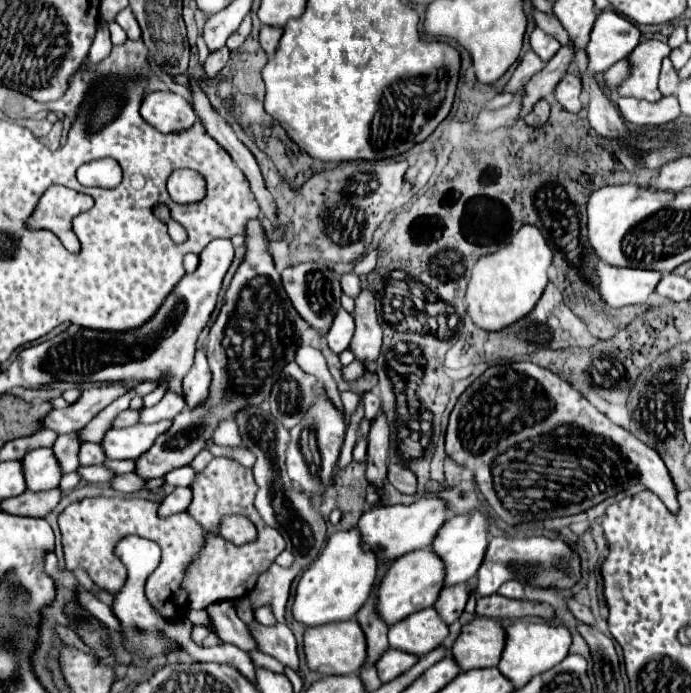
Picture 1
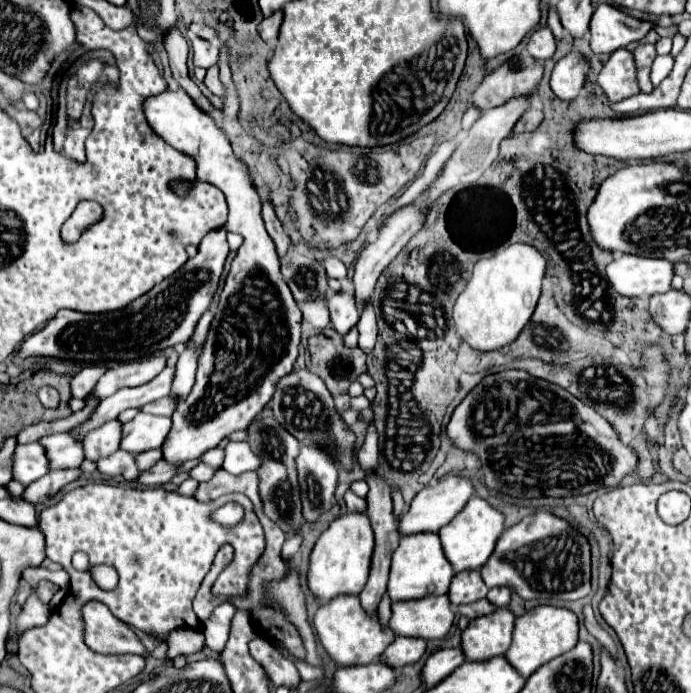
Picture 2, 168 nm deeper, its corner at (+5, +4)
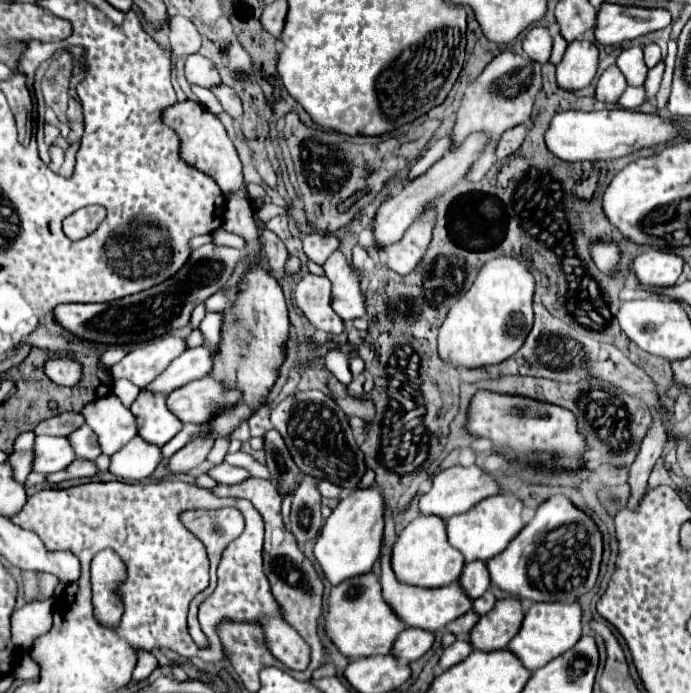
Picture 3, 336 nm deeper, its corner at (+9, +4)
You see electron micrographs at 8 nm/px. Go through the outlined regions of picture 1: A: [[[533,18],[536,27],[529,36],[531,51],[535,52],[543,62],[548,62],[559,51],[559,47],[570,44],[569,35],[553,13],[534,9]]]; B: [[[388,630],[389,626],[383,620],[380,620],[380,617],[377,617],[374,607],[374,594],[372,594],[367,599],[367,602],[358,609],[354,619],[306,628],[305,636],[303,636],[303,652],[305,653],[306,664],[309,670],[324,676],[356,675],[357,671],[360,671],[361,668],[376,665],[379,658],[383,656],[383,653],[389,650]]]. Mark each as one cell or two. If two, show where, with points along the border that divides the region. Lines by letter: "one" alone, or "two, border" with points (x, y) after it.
A: two, border (536, 27), (540, 27), (562, 44)
B: two, border (354, 618), (365, 640), (365, 656), (361, 667)

